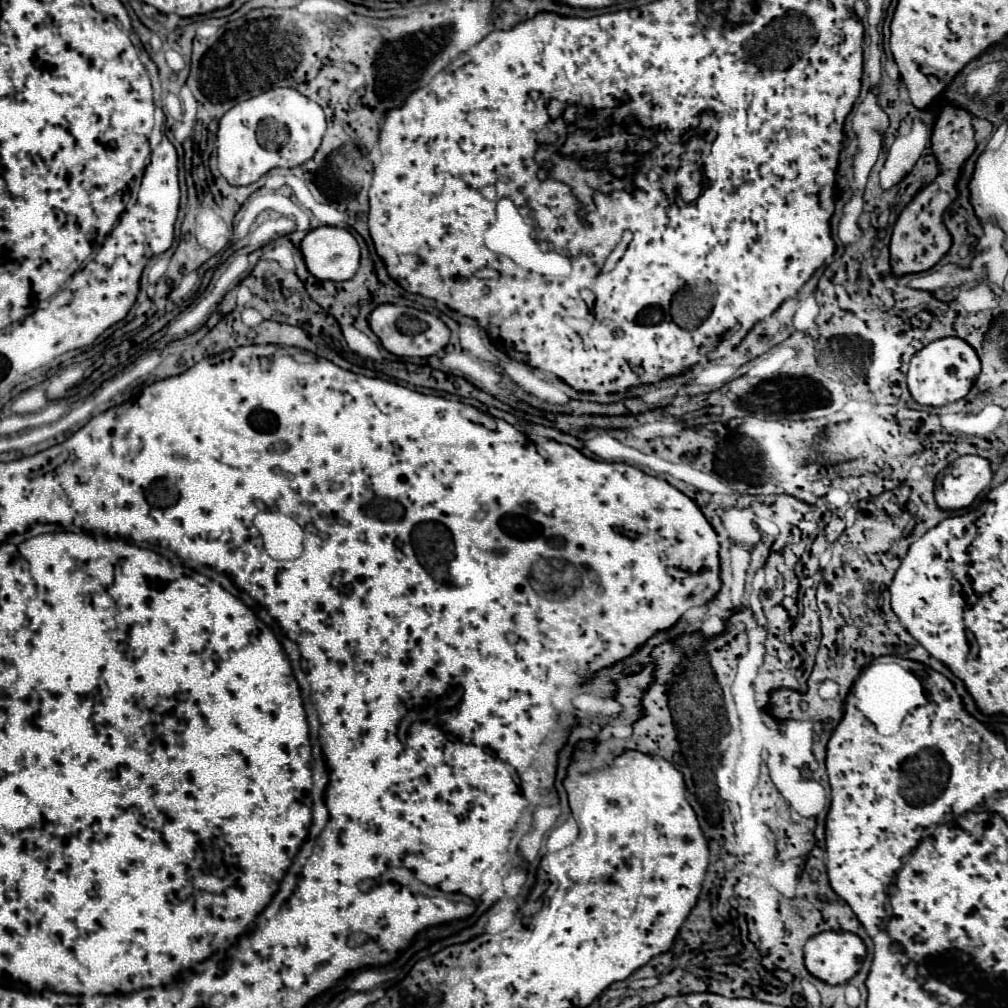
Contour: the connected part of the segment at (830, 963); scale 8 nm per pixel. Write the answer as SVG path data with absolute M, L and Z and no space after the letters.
M823 931L811 937L803 949L807 971L829 985L843 985L857 975L863 957L865 945L853 933Z

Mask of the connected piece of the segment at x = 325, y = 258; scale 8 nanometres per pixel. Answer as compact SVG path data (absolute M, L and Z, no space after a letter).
M317 227L303 237L299 249L303 253L307 271L321 281L347 281L357 273L361 251L359 251L359 245L357 245L355 237L345 229Z

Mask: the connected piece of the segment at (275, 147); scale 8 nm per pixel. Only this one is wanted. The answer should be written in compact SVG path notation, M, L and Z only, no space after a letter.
M291 87L269 89L240 101L219 121L219 171L231 185L251 185L275 167L297 167L313 157L327 129L321 107Z

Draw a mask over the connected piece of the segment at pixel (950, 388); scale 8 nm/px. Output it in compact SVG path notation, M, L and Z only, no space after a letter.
M943 337L925 345L913 355L907 373L907 385L919 405L947 405L957 399L963 399L973 387L979 373L981 361L975 349L959 337Z

